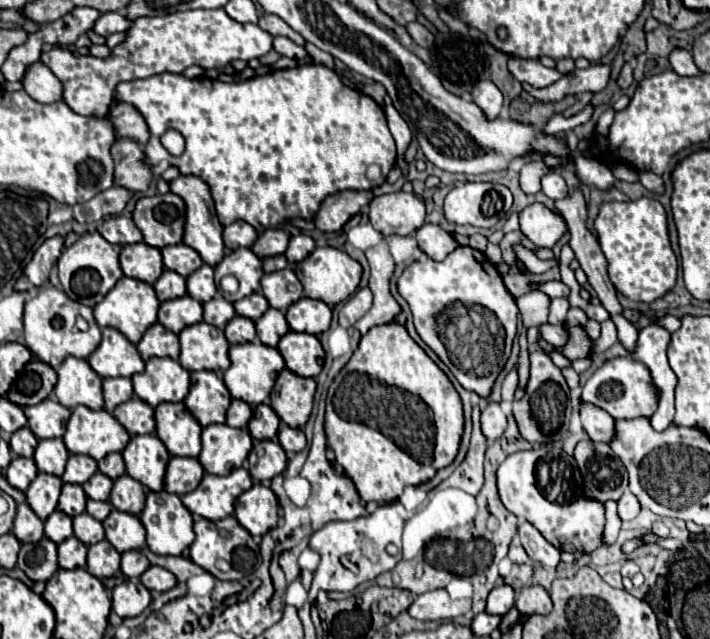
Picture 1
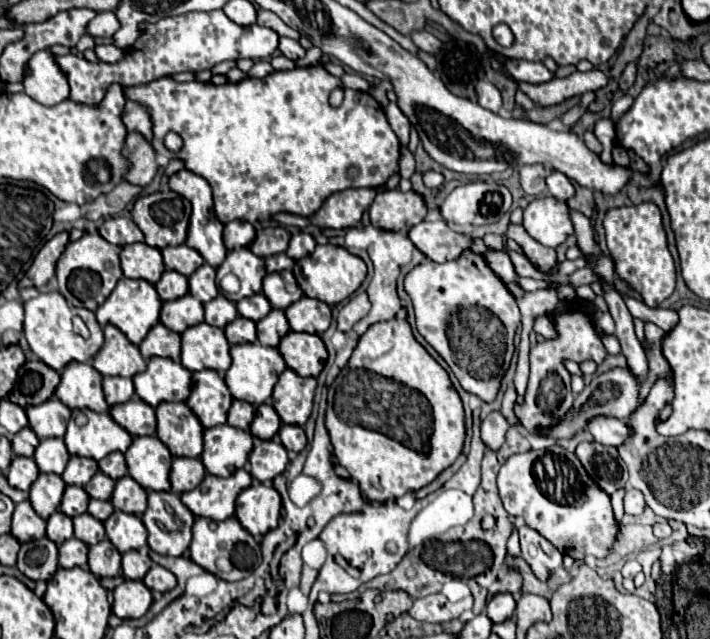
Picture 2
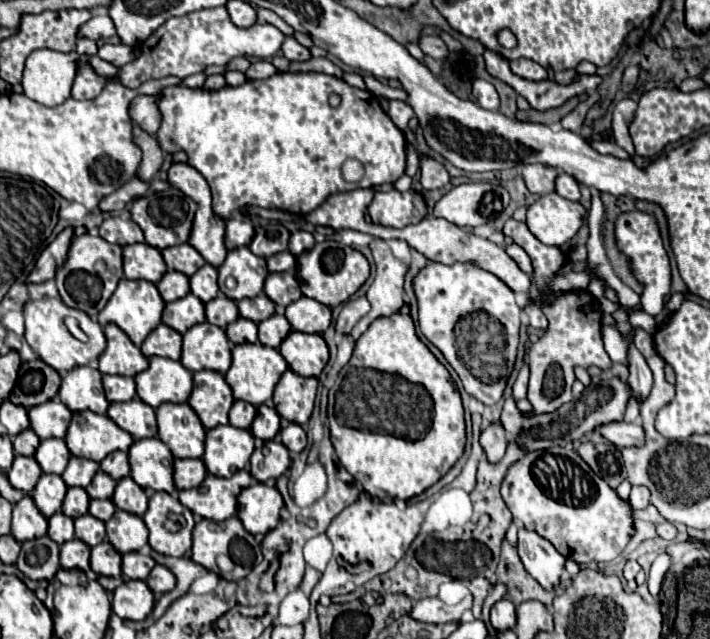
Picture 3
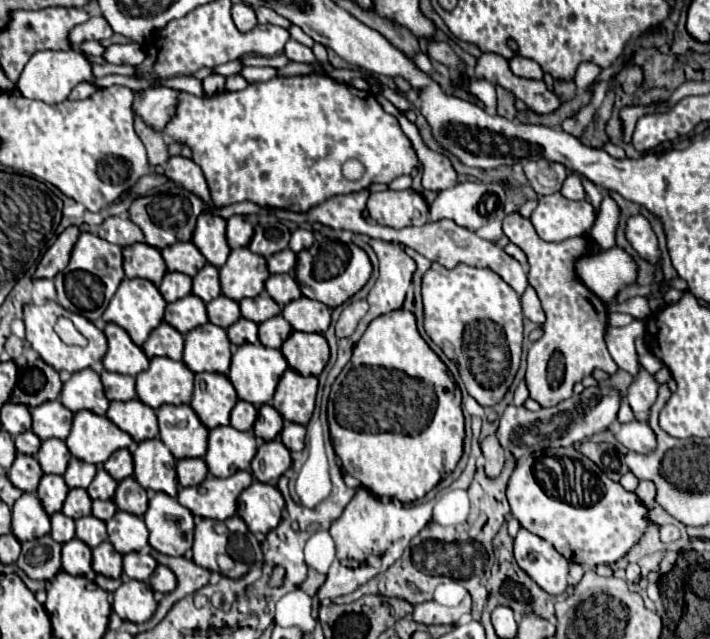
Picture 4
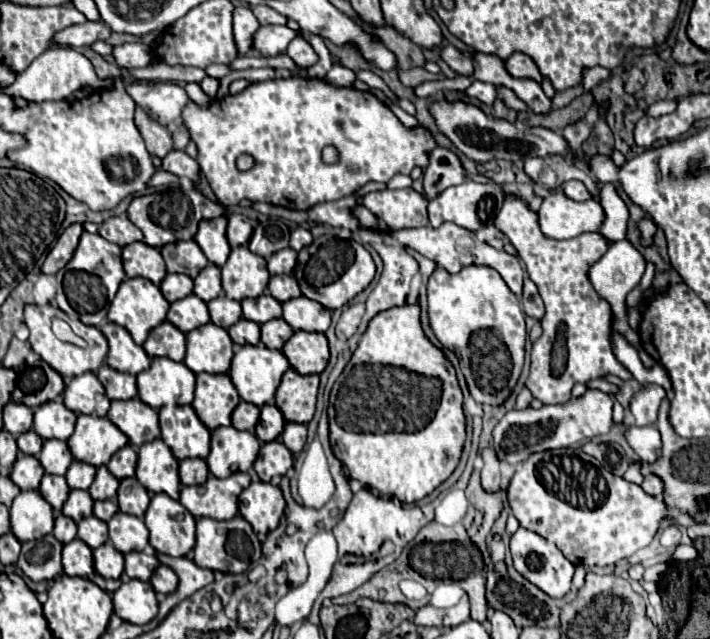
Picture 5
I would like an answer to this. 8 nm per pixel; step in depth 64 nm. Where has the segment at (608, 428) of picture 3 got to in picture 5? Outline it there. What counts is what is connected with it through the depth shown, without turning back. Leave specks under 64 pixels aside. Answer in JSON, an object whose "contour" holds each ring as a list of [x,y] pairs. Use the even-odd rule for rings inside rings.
{"contour":[[[632,422],[624,430],[624,438],[630,444],[630,448],[638,454],[638,458],[642,458],[646,462],[654,462],[654,458],[658,456],[660,446],[662,446],[660,434],[658,434],[656,428],[636,426]]]}

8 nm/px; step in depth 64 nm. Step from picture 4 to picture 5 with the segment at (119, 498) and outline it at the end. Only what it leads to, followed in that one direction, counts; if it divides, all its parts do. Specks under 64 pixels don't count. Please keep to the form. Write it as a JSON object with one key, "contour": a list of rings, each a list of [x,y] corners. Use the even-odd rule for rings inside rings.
{"contour":[[[124,478],[120,480],[118,488],[118,508],[126,514],[144,518],[144,512],[150,504],[146,488],[136,478]]]}

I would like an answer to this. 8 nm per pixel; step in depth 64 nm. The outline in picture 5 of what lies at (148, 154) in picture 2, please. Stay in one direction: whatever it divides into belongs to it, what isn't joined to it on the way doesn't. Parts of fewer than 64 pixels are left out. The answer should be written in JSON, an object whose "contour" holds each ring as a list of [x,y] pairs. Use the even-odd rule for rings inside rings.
{"contour":[[[136,110],[136,128],[142,134],[152,158],[164,158],[172,150],[172,138],[164,126],[158,126],[144,110]]]}

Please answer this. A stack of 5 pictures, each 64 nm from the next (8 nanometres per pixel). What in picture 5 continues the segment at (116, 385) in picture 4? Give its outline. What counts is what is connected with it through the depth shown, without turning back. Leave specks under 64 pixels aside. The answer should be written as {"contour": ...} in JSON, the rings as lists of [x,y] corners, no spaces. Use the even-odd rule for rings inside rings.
{"contour":[[[102,364],[98,370],[98,380],[106,388],[106,396],[110,400],[130,400],[138,394],[136,390],[136,376],[112,370],[110,366]]]}

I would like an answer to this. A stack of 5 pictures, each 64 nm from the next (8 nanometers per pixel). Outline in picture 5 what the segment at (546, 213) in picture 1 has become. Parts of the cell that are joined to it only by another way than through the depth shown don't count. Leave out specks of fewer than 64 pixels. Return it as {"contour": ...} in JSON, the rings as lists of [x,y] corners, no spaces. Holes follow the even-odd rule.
{"contour":[[[562,190],[550,192],[538,210],[538,224],[546,238],[568,240],[584,232],[596,232],[604,220],[604,210],[598,200],[574,202]]]}

